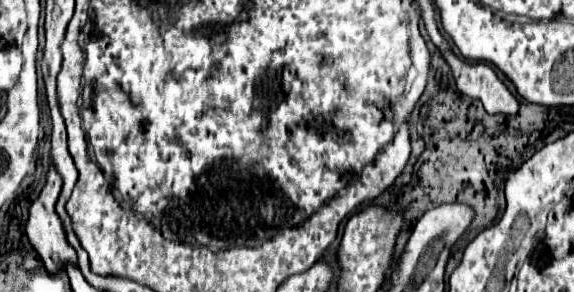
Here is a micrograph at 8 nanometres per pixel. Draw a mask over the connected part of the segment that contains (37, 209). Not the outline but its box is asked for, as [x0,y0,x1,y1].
[27,166,77,274]

